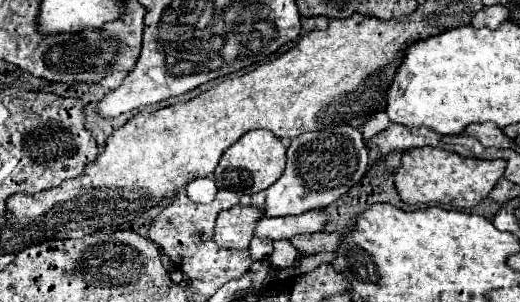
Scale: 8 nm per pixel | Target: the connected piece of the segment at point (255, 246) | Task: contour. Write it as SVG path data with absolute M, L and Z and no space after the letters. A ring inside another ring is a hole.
M255 237L249 245L249 253L253 255L253 259L267 259L273 253L273 239L265 239L265 237Z

